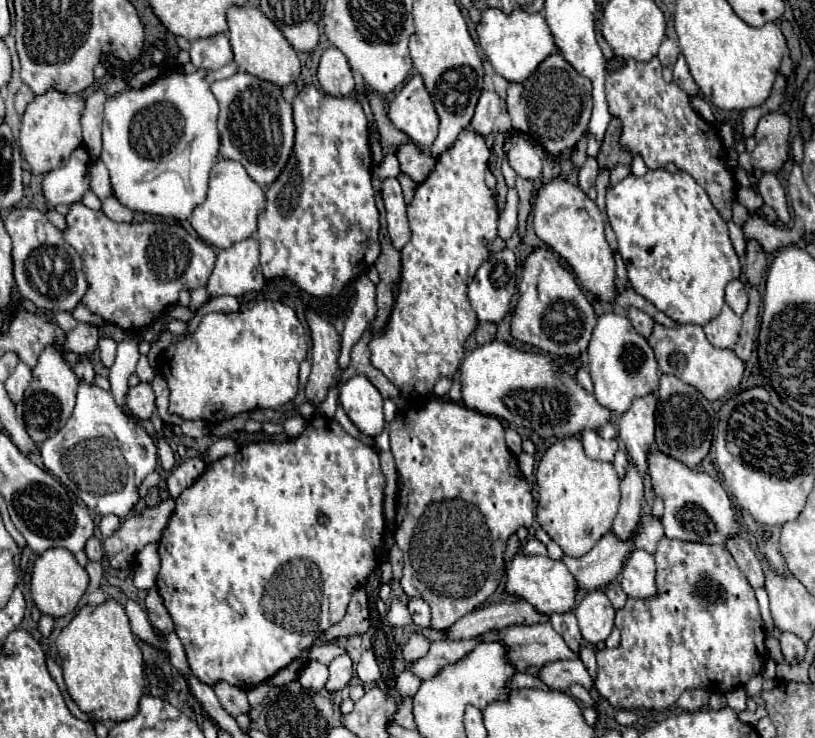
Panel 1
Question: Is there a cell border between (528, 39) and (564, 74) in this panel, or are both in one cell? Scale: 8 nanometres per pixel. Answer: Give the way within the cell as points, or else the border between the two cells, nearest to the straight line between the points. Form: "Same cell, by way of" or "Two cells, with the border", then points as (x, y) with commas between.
Two cells, with the border (511, 83), (525, 82), (548, 56), (559, 53)

